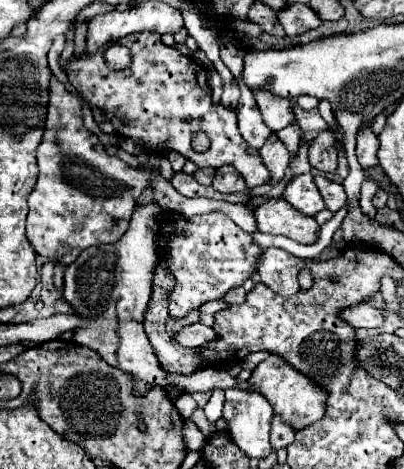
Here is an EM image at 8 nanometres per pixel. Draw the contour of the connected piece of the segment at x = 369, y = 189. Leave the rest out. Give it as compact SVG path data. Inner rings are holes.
M367 176L363 180L363 184L361 184L361 200L359 200L359 204L361 204L363 214L367 214L369 218L375 218L375 206L371 204L371 198L373 198L373 194L377 190L379 190L379 182L373 180L371 176Z

